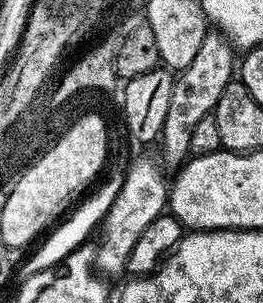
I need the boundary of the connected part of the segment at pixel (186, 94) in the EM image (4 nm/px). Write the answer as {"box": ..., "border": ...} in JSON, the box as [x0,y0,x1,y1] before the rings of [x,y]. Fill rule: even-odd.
{"box":[160,30,236,169],"border":[[[210,30],[202,40],[197,57],[190,66],[181,69],[175,77],[170,96],[169,109],[166,112],[166,122],[160,135],[162,142],[162,159],[165,167],[179,169],[189,157],[190,137],[199,119],[211,115],[217,106],[226,86],[233,83],[236,72],[236,54],[228,38],[218,30]]]}

